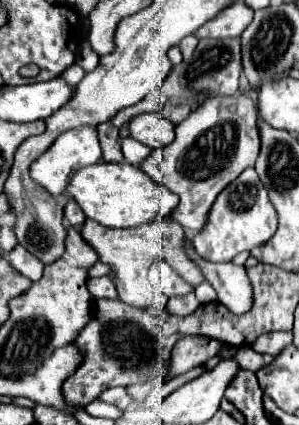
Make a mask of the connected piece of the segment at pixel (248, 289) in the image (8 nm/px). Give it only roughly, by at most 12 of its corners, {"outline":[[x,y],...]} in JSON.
{"outline":[[189,244],[201,264],[219,302],[233,314],[253,306],[253,286],[243,266],[205,264]]}

